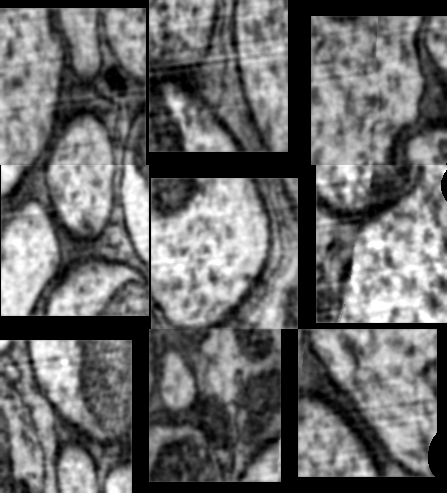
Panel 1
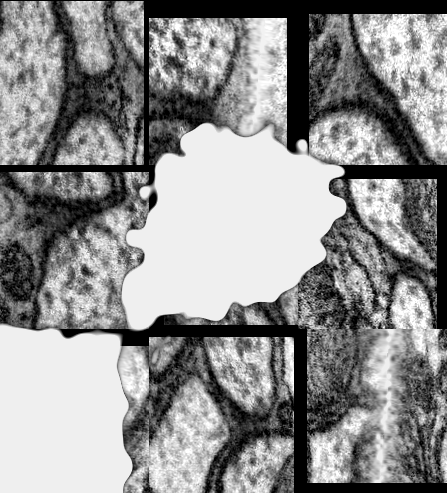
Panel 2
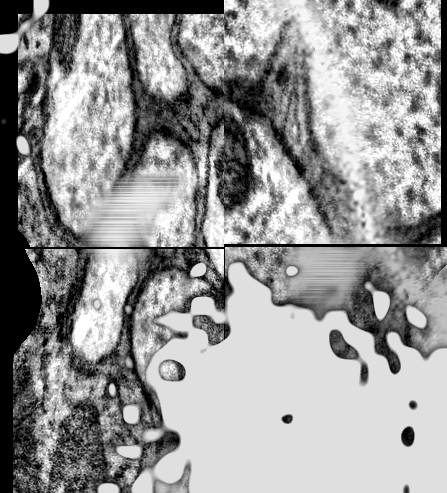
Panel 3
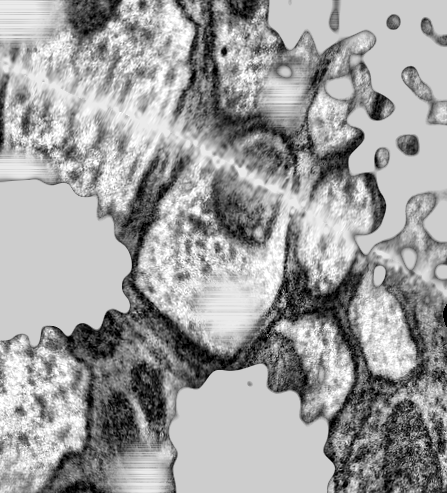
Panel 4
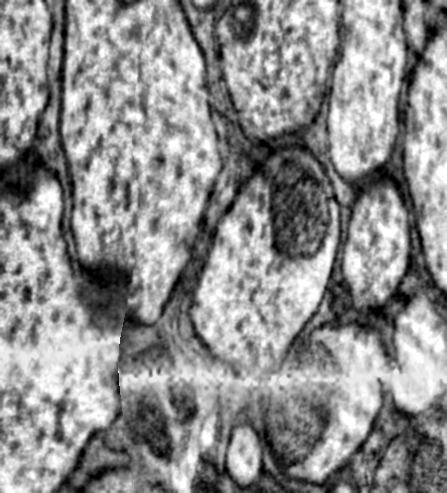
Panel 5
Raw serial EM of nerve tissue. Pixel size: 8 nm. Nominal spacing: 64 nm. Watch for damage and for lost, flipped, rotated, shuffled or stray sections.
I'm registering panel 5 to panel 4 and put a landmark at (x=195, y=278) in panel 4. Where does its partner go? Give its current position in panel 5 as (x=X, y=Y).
(x=242, y=300)

